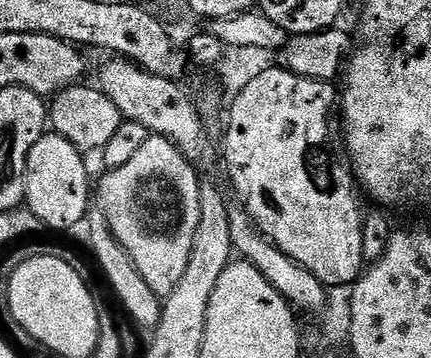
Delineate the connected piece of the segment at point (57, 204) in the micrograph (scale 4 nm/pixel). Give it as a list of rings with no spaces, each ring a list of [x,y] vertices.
[[[47,133],[32,145],[26,170],[25,210],[40,217],[43,228],[70,231],[87,218],[92,207],[92,178],[84,167],[83,152],[63,136]]]

